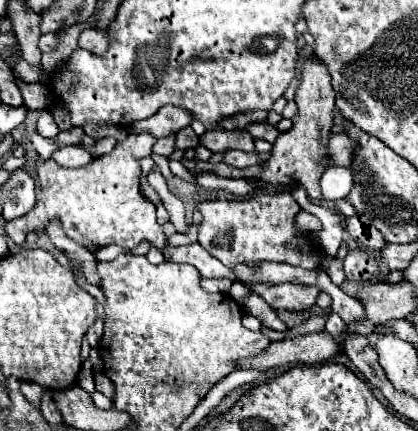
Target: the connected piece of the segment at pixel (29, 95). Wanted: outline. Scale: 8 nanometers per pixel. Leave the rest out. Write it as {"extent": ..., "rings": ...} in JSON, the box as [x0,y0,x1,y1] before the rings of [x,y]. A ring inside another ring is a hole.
{"extent":[16,78,48,110],"rings":[[[16,78],[24,104],[30,110],[44,110],[48,106],[48,88],[44,84],[24,84],[20,78]]]}

